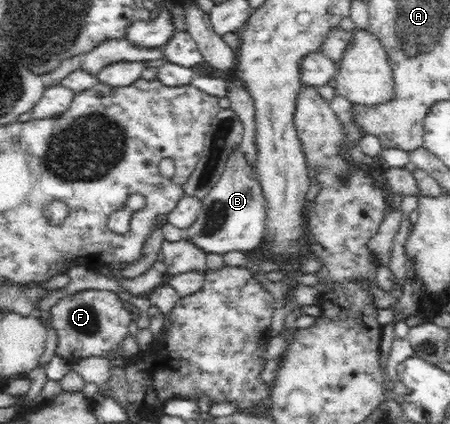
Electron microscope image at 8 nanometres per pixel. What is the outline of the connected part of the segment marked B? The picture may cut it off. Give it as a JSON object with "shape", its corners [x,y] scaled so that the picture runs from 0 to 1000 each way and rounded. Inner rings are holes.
{"shape":[[[533,342],[529,356],[511,366],[484,432],[447,476],[436,521],[411,540],[411,564],[458,601],[502,601],[511,592],[562,599],[569,583],[584,571],[593,540],[593,474],[569,422],[569,403],[551,392]]]}

